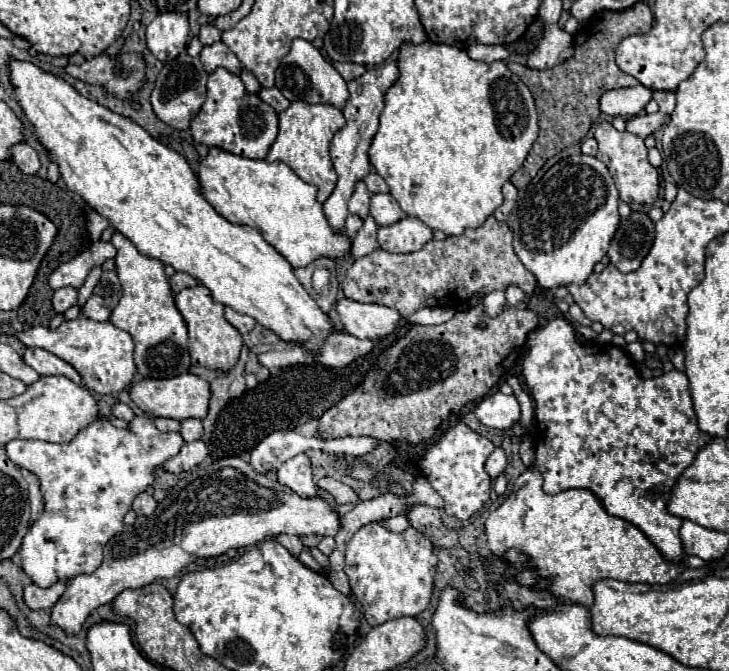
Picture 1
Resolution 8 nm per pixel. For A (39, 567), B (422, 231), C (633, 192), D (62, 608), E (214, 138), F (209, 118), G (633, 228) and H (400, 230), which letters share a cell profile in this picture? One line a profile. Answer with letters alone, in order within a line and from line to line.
A
B H
C
D
E F
G

